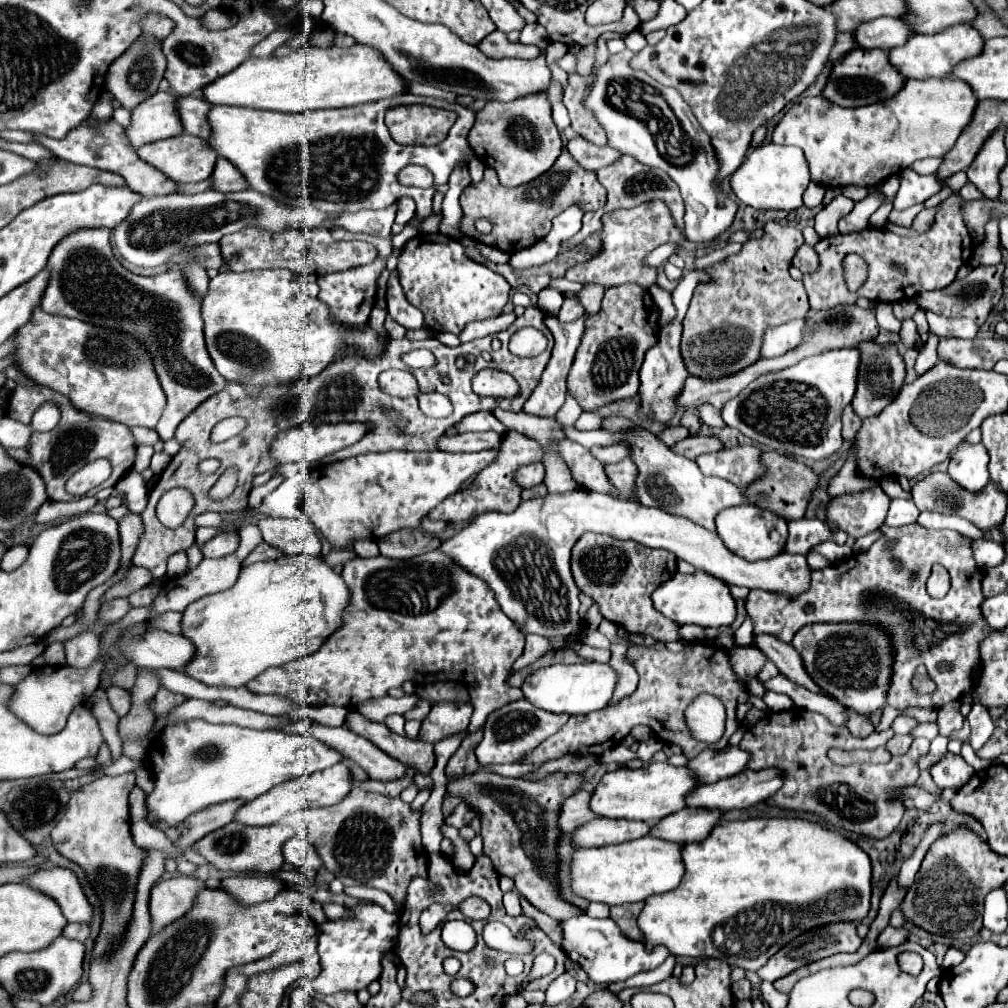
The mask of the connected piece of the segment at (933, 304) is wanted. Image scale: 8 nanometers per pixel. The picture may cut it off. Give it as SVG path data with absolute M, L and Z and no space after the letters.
M979 265L973 267L971 273L963 279L955 279L951 285L943 287L941 291L923 291L917 295L917 305L923 309L931 309L937 315L945 315L945 317L969 317L973 319L977 325L983 325L987 315L991 313L991 309L999 303L1001 295L1003 295L1003 271L1005 265Z

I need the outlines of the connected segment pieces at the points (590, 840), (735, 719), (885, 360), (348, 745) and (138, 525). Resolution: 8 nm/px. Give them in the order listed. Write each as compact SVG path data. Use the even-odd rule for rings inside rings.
M599 817L581 825L575 831L575 843L579 847L603 847L611 843L625 843L625 841L645 837L649 831L651 825L645 821Z
M685 643L683 651L679 653L673 653L667 649L655 651L655 649L635 647L635 649L629 649L627 655L635 661L635 669L639 669L637 691L621 699L617 705L607 705L607 709L569 717L569 721L555 735L543 741L543 745L539 745L539 749L535 749L531 757L527 757L527 763L545 763L569 753L601 755L605 749L619 745L621 739L627 737L635 725L647 725L661 741L679 745L683 749L683 755L689 761L693 761L703 749L709 747L709 745L699 745L699 741L691 741L687 727L683 725L683 709L687 709L691 699L699 693L711 693L719 697L727 709L725 735L719 743L711 745L711 749L725 749L729 745L731 735L737 731L737 727L745 719L747 711L751 709L751 703L749 703L749 691L745 683L737 679L729 653L725 649L717 645L711 647L705 643Z
M871 341L871 345L859 345L859 347L863 349L863 361L859 369L857 393L853 397L853 409L861 419L865 419L879 415L897 397L905 379L905 363L895 347L883 347L877 345L875 341Z
M303 719L303 721L295 721L295 723L287 725L287 729L283 729L283 731L289 731L289 733L311 733L311 735L317 737L319 741L323 741L323 743L327 743L327 745L339 749L339 751L343 751L343 755L345 755L347 759L353 759L357 765L361 765L361 767L371 775L371 779L375 779L375 781L383 781L383 783L387 783L387 781L397 781L397 779L401 779L401 777L407 773L407 767L405 767L403 763L399 763L399 761L387 757L387 755L385 755L381 749L377 749L371 741L363 739L361 735L353 733L353 731L347 729L347 727L327 727L327 725L309 723L309 721Z
M127 513L121 521L119 521L119 535L121 535L121 567L129 565L137 545L139 545L139 537L143 535L143 521L141 515L137 513Z

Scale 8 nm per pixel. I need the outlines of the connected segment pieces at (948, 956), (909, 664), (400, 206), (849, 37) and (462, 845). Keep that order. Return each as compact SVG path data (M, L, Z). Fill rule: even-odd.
M949 947L949 951L945 953L945 959L943 959L943 967L953 967L953 965L959 965L963 959L963 951L955 949L955 947Z
M905 525L899 529L883 529L883 537L877 539L869 551L865 553L855 553L851 559L825 567L821 571L813 571L811 579L811 589L803 597L795 597L795 601L787 601L783 597L773 597L767 591L753 589L747 599L747 613L753 619L753 635L769 633L777 637L779 641L789 643L793 635L809 623L819 623L819 621L863 621L863 623L879 623L883 625L891 635L893 635L893 647L895 647L895 677L891 681L891 691L887 703L899 709L907 707L931 707L931 709L941 709L949 701L961 699L963 691L971 689L971 683L975 683L975 677L981 669L981 657L979 657L979 645L981 641L991 635L995 629L991 629L981 613L981 603L985 601L985 595L981 591L981 581L983 581L985 571L977 567L973 559L973 549L971 549L971 539L951 531L951 529L925 529L921 525ZM887 541L895 541L895 547L889 549ZM891 557L901 559L901 567L895 569ZM933 563L941 563L949 573L951 573L951 591L943 599L933 599L926 591L927 577L931 571ZM813 605L813 611L807 613L805 607ZM939 663L951 663L951 671L941 673ZM919 665L925 665L927 677L935 681L937 689L933 693L919 693L913 687L913 677L915 669Z
M409 197L399 199L399 203L397 203L397 219L395 219L395 223L405 225L413 215L415 215L415 201L411 201Z
M839 33L837 43L835 43L835 49L831 51L831 61L841 59L845 53L853 51L855 47L857 47L857 43L855 43L855 35L853 33Z
M441 825L441 833L443 837L451 839L453 843L453 855L451 855L451 861L457 869L457 873L469 873L473 863L475 863L475 857L469 849L469 843L459 835L459 831L455 827L449 827L449 825Z

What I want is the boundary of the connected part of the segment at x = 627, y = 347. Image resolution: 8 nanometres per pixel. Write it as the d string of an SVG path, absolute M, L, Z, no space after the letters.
M625 283L605 291L601 311L587 317L581 345L577 347L571 371L567 375L567 389L583 411L595 411L619 399L637 395L639 369L647 349L657 343L659 309L647 289Z

